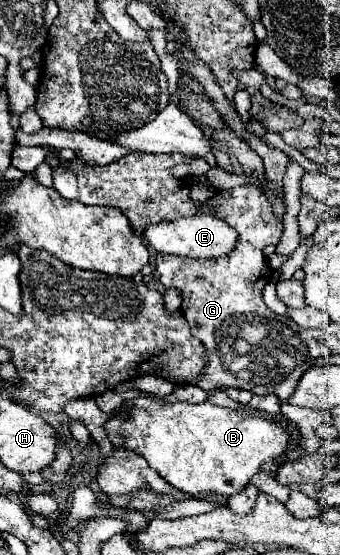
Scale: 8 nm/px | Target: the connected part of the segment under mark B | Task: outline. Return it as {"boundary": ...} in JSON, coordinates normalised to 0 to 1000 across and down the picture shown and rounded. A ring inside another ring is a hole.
{"boundary":[[[409,714],[362,728],[397,732],[385,753],[338,750],[309,764],[332,804],[368,804],[374,811],[415,818],[479,865],[550,894],[632,886],[674,897],[703,890],[768,840],[832,822],[850,800],[850,778],[832,775],[826,764],[774,753],[721,753],[709,742],[615,724],[485,728]]]}

